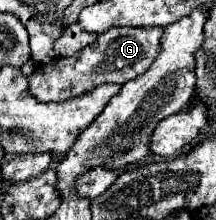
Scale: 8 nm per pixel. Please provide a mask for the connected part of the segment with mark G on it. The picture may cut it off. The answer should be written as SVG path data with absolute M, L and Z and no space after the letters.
M120 27L110 29L106 33L98 35L98 41L84 47L72 57L58 57L54 63L38 65L36 71L28 77L30 81L30 93L42 101L42 103L64 103L68 99L80 97L84 93L90 93L98 85L104 83L118 83L124 85L126 81L132 81L140 75L144 75L152 61L160 53L160 39L162 39L162 27Z

